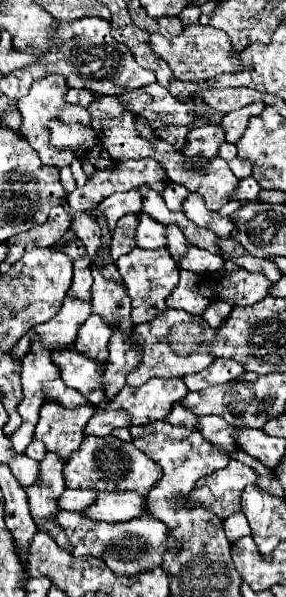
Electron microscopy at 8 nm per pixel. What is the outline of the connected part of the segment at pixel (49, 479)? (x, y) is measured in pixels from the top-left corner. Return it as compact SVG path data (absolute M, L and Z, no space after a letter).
M46 453L46 457L40 461L40 469L42 469L42 481L38 481L38 485L30 485L30 487L24 487L26 489L26 495L28 495L28 501L30 501L30 513L38 525L38 529L46 531L50 537L54 537L54 541L70 551L70 545L68 545L68 539L64 535L64 531L50 519L58 507L56 507L56 501L58 497L62 495L62 491L66 489L64 487L64 477L62 477L62 469L64 469L64 463L62 459L56 457L56 453Z

